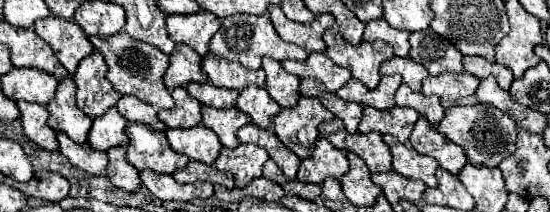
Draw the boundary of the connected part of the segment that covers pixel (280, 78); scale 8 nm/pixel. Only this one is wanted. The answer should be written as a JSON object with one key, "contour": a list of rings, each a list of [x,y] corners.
{"contour":[[[264,58],[262,68],[266,72],[266,90],[268,94],[282,106],[282,108],[292,108],[298,104],[300,98],[300,78],[294,74],[288,74],[280,62],[274,58]]]}

